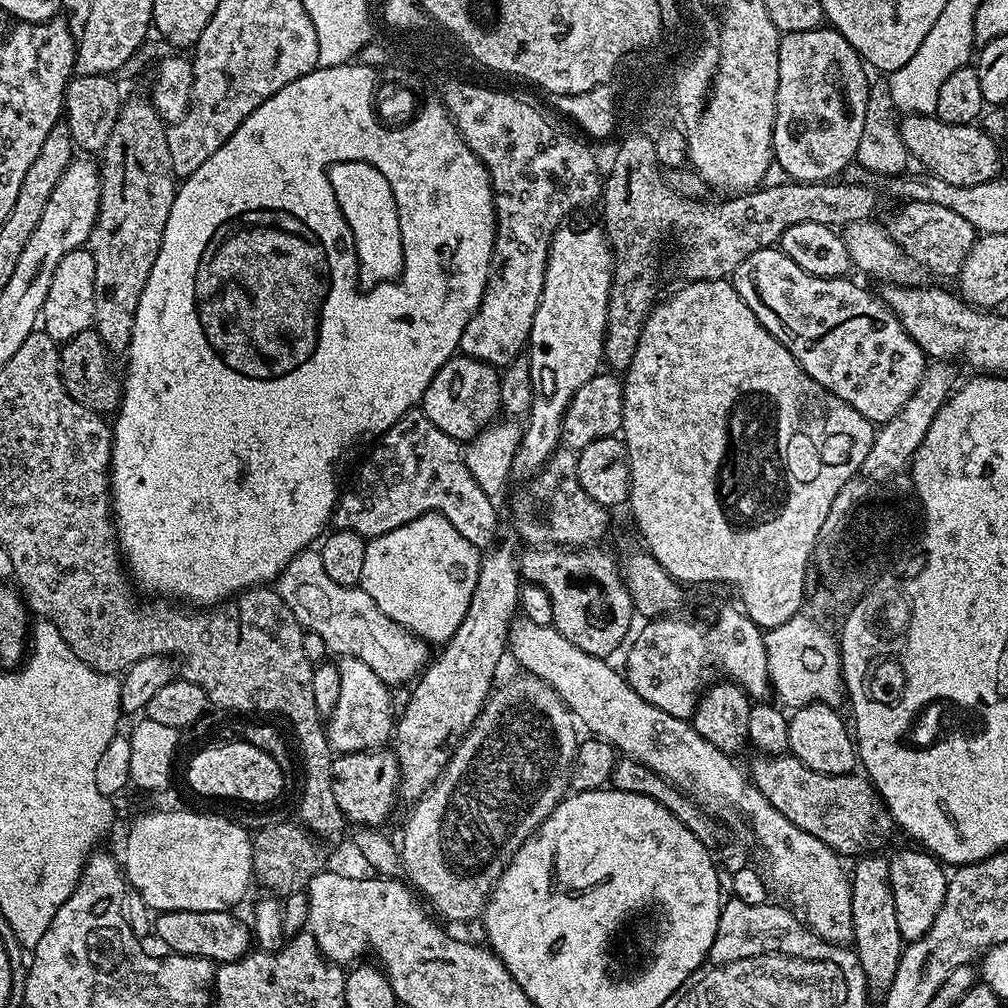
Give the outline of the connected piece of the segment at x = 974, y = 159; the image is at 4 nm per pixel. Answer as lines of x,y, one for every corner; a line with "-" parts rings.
916,114
905,120
908,121
903,121
902,124
904,148
909,152
913,161
920,160
921,169
937,175
943,181
962,185
990,182
1001,175
1000,148
996,145
999,143
994,142
993,137
984,135
983,127
952,127
937,118
929,118
924,114

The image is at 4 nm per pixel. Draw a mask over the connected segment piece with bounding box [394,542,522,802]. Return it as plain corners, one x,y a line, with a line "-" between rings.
503,542
487,549
480,561
478,582
474,586
466,618
462,618
458,630
439,649
440,657
437,660
435,657
411,685
412,693
404,704
404,713
401,716
399,713
394,724
394,751
400,766
399,795
403,798
405,796
408,802
419,800
435,784
448,765
448,757
454,745
475,722
478,714
484,711
484,702
494,688
492,679
496,676
496,667
499,666
500,659
506,656
508,631
511,628
512,617
518,610
521,587
522,577
518,567
517,549
514,550

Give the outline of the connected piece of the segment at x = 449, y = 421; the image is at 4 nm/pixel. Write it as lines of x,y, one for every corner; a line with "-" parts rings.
463,354
451,356
434,374
422,401
426,418
450,438
467,442
489,427
500,412
500,372
493,365

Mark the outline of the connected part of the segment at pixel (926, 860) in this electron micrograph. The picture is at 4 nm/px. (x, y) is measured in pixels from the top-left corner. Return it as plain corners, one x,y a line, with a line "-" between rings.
904,848
901,852
888,856
890,882
894,890
894,910
898,910
900,931
906,934
909,941
920,940
934,924
934,918
938,918
938,910
942,910
942,902
946,898
949,877
945,865
932,853
912,848

